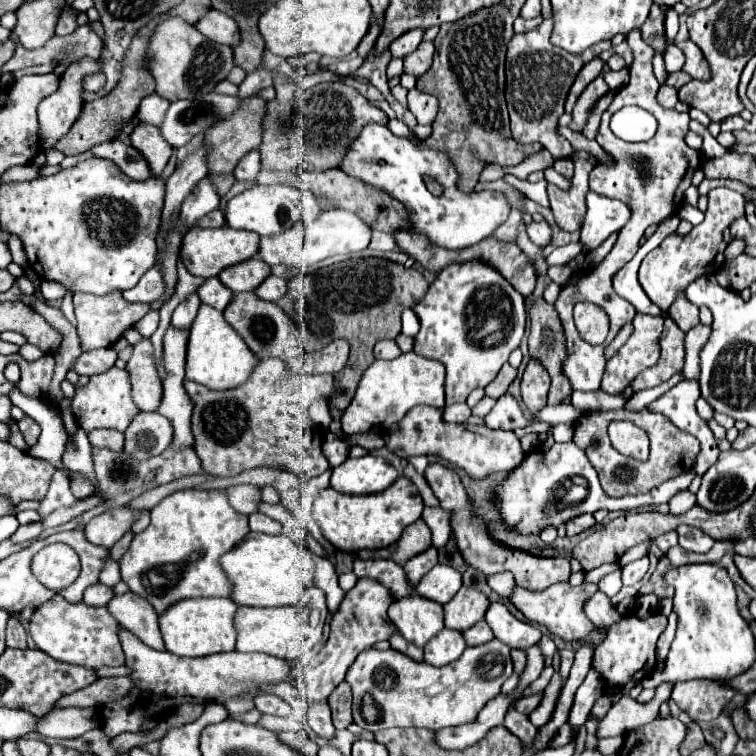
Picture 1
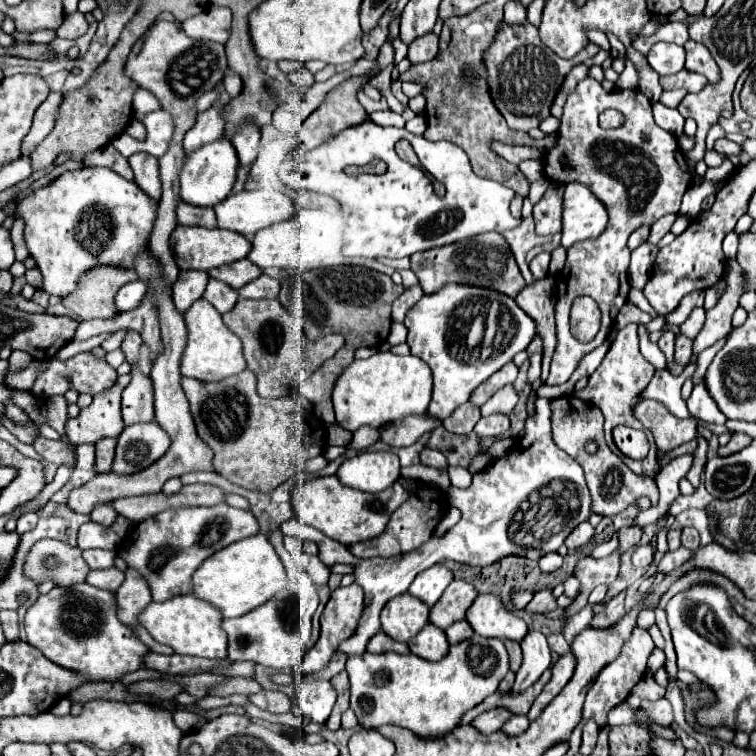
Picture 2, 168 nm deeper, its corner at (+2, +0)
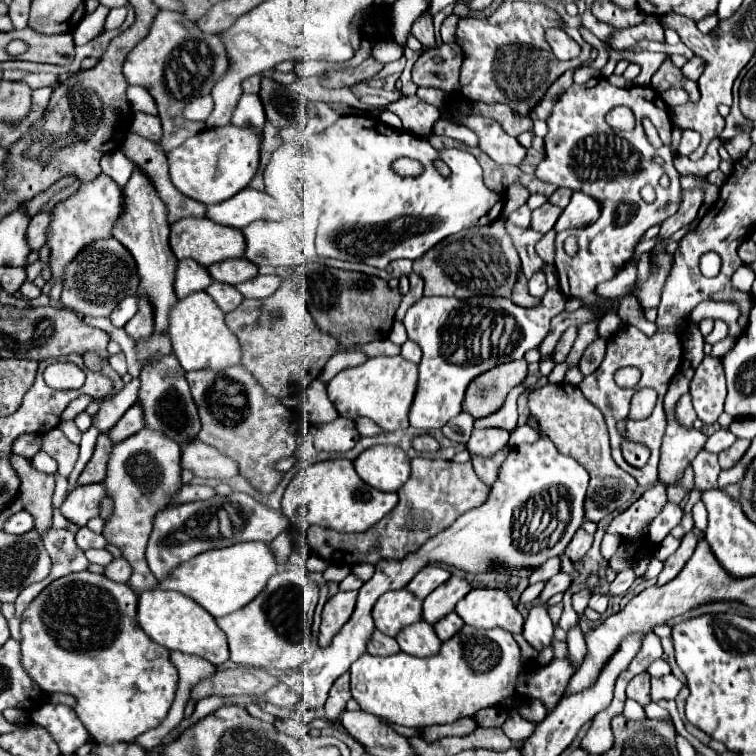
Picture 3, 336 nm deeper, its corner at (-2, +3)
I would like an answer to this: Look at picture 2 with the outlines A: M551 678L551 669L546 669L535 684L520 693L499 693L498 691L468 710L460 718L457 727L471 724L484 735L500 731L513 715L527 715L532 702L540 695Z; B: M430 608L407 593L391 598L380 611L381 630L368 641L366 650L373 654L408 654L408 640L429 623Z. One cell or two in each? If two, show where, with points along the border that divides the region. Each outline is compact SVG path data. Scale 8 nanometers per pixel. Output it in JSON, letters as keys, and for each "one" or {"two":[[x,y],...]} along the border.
{"A":{"two":[[513,714],[503,707],[496,707],[480,713],[471,723]]},"B":{"two":[[381,628],[397,641],[406,643]]}}

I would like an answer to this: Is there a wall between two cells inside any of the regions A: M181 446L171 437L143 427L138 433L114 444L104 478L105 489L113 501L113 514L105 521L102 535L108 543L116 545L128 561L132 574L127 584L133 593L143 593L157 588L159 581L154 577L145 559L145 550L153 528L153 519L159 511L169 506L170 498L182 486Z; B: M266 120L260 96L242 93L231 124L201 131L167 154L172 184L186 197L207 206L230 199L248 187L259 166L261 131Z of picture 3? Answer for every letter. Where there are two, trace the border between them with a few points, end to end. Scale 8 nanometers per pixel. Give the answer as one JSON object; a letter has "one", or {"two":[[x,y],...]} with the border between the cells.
{"A":"one","B":{"two":[[230,124],[241,127],[255,127],[261,130]]}}

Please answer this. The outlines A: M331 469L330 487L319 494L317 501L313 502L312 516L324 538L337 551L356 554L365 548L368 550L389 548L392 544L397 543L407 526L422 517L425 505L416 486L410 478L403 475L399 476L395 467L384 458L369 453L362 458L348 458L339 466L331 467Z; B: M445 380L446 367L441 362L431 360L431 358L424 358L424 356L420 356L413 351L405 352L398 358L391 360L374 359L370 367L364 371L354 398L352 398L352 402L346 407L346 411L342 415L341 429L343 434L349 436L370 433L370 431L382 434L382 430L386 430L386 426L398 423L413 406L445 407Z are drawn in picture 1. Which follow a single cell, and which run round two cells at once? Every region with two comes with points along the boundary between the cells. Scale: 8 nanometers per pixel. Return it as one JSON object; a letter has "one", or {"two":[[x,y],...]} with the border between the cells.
{"A":{"two":[[399,476],[380,491],[368,494],[343,493],[330,487]]},"B":"one"}

